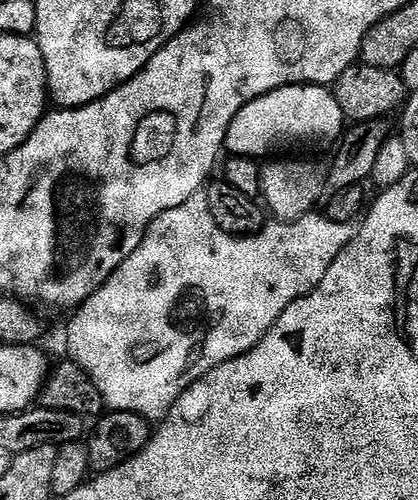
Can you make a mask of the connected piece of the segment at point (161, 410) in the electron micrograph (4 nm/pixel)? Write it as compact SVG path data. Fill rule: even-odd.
M204 191L197 192L191 198L187 198L183 206L175 206L175 210L167 210L159 214L159 218L155 218L149 229L145 231L143 242L139 242L135 254L131 254L131 258L127 258L127 262L123 262L123 266L119 266L119 270L115 270L111 278L103 282L100 290L86 298L81 307L72 313L73 321L69 324L70 353L68 352L68 355L73 363L87 373L91 382L95 382L99 394L103 394L106 409L139 414L147 421L160 422L165 419L173 403L192 384L199 382L199 378L203 378L223 362L231 362L250 352L269 333L271 326L275 326L275 322L281 317L283 310L287 310L287 306L291 306L308 292L314 292L323 282L327 270L331 270L331 262L339 258L342 247L355 238L357 230L356 223L332 224L323 214L310 214L298 220L266 223L265 227L254 236L232 236L221 229L215 222L215 218L211 218L208 195Z

